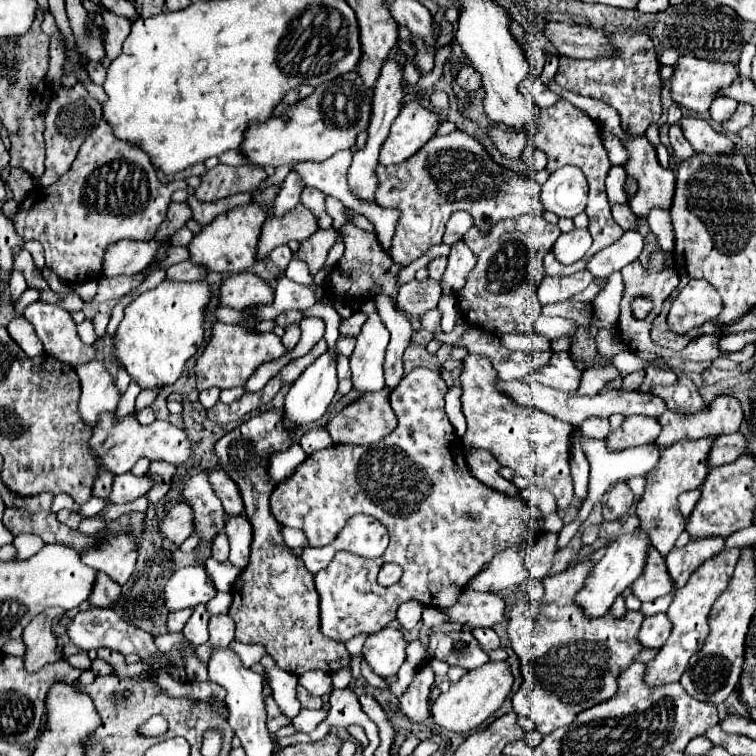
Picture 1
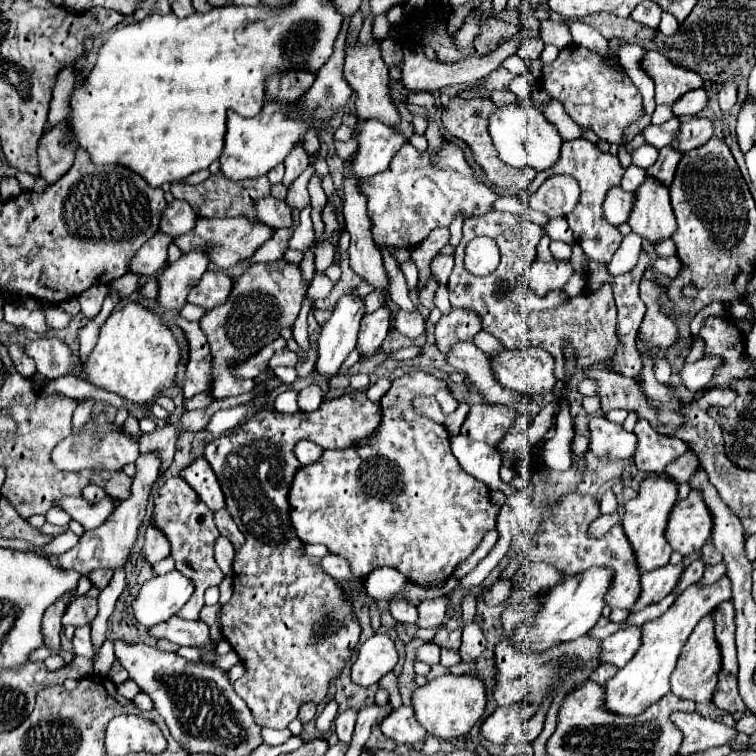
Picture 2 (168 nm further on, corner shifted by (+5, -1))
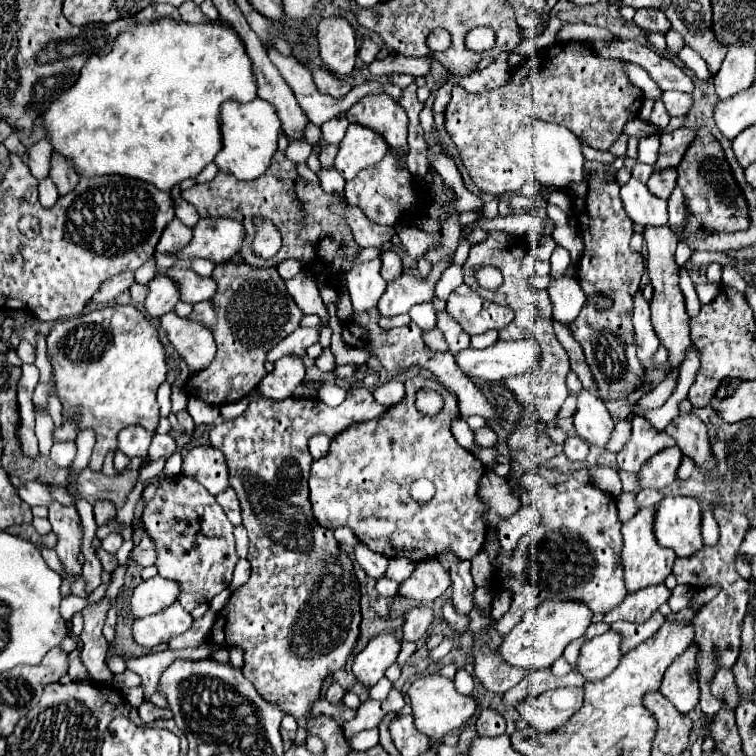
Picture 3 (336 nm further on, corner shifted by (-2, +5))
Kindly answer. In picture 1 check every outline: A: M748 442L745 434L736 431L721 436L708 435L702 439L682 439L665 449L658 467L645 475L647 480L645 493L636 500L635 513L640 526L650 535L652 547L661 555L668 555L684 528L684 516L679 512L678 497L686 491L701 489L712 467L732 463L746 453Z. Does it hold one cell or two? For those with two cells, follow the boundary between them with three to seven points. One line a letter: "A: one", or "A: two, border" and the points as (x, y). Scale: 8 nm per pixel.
A: two, border (718, 436), (712, 442), (708, 452), (707, 462), (711, 468)

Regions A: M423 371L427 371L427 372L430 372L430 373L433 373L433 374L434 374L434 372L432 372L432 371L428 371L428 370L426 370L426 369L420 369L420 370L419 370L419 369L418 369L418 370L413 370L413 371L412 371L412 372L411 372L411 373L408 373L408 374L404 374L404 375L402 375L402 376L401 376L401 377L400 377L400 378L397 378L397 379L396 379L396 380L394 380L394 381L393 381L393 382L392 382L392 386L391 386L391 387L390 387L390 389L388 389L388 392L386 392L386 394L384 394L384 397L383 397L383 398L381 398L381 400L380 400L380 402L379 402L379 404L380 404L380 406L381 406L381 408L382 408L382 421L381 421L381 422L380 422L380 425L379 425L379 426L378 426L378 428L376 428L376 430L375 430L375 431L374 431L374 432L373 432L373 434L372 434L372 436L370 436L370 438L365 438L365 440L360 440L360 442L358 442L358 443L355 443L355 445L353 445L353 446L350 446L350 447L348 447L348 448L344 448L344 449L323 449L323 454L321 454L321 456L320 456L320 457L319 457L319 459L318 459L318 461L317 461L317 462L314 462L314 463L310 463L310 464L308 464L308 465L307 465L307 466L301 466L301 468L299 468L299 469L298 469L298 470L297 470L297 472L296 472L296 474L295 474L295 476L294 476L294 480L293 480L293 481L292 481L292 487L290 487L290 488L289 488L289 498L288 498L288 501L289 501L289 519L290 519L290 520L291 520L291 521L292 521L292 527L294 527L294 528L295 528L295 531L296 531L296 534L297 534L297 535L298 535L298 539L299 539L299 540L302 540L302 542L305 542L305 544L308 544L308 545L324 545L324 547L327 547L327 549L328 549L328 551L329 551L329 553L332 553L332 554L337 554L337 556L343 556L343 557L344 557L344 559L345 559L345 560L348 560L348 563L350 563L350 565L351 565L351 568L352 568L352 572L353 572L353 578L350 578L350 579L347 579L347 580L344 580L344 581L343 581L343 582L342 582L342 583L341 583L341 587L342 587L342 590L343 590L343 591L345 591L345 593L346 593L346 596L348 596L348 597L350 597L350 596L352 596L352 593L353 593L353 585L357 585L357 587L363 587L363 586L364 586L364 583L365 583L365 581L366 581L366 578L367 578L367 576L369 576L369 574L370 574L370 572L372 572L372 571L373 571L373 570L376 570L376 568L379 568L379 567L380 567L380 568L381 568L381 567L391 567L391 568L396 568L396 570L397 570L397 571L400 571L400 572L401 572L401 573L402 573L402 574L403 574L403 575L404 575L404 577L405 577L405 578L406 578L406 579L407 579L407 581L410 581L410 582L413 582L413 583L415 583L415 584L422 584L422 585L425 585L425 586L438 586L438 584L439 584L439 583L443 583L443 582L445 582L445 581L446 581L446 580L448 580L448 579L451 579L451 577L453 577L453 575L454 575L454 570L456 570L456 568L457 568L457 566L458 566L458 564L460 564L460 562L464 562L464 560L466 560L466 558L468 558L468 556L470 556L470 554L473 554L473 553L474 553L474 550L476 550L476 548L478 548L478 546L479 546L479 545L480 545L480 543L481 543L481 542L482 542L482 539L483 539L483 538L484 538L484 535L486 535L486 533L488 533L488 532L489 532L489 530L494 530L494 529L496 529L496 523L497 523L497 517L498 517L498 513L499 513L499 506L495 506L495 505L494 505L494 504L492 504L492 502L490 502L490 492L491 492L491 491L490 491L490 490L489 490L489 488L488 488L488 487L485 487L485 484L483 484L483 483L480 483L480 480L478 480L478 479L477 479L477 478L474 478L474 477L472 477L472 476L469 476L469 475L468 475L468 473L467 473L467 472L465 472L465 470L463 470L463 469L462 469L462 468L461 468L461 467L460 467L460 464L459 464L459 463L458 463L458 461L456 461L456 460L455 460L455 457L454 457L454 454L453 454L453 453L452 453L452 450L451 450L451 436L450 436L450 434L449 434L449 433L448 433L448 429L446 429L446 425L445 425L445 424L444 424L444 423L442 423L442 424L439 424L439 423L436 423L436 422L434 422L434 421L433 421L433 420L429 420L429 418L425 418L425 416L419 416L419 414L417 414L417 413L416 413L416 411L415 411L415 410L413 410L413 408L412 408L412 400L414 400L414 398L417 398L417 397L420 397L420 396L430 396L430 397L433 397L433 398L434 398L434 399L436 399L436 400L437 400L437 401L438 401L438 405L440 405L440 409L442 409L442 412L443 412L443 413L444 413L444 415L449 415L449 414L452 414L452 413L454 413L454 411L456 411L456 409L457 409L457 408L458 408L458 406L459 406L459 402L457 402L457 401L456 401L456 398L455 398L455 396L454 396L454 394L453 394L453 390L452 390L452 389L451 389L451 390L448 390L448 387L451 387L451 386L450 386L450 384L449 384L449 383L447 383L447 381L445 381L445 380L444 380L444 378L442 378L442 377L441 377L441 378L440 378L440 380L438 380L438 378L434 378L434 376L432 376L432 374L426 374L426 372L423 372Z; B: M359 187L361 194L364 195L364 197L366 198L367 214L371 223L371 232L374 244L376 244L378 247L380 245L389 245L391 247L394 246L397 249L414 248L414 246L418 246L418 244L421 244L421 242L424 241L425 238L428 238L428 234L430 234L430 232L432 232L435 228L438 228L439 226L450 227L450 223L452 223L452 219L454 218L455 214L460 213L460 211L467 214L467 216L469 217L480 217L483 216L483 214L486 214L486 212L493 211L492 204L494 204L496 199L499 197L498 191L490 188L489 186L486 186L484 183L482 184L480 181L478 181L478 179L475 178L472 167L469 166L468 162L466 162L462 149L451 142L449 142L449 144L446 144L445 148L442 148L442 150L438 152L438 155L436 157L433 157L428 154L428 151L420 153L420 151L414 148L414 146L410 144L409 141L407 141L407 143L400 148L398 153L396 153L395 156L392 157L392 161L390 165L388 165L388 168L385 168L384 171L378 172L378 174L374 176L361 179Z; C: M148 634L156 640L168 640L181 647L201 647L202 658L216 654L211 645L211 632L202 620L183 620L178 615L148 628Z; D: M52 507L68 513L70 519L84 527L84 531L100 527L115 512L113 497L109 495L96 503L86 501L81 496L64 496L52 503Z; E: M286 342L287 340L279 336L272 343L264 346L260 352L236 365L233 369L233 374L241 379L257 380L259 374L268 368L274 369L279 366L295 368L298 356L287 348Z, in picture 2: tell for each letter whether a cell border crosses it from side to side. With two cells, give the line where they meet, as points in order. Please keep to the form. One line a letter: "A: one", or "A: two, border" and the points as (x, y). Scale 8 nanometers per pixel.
A: one
B: one
C: one
D: one
E: two, border (286, 347), (280, 348), (271, 356), (268, 360), (269, 367)

